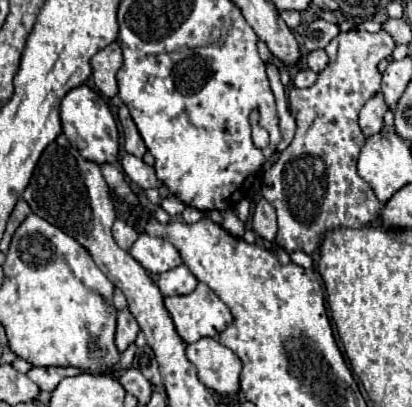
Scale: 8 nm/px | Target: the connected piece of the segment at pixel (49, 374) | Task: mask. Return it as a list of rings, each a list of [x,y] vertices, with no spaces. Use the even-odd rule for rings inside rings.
[[[32,367],[26,375],[42,389],[42,391],[52,391],[62,377],[72,377],[80,375],[76,367]]]

